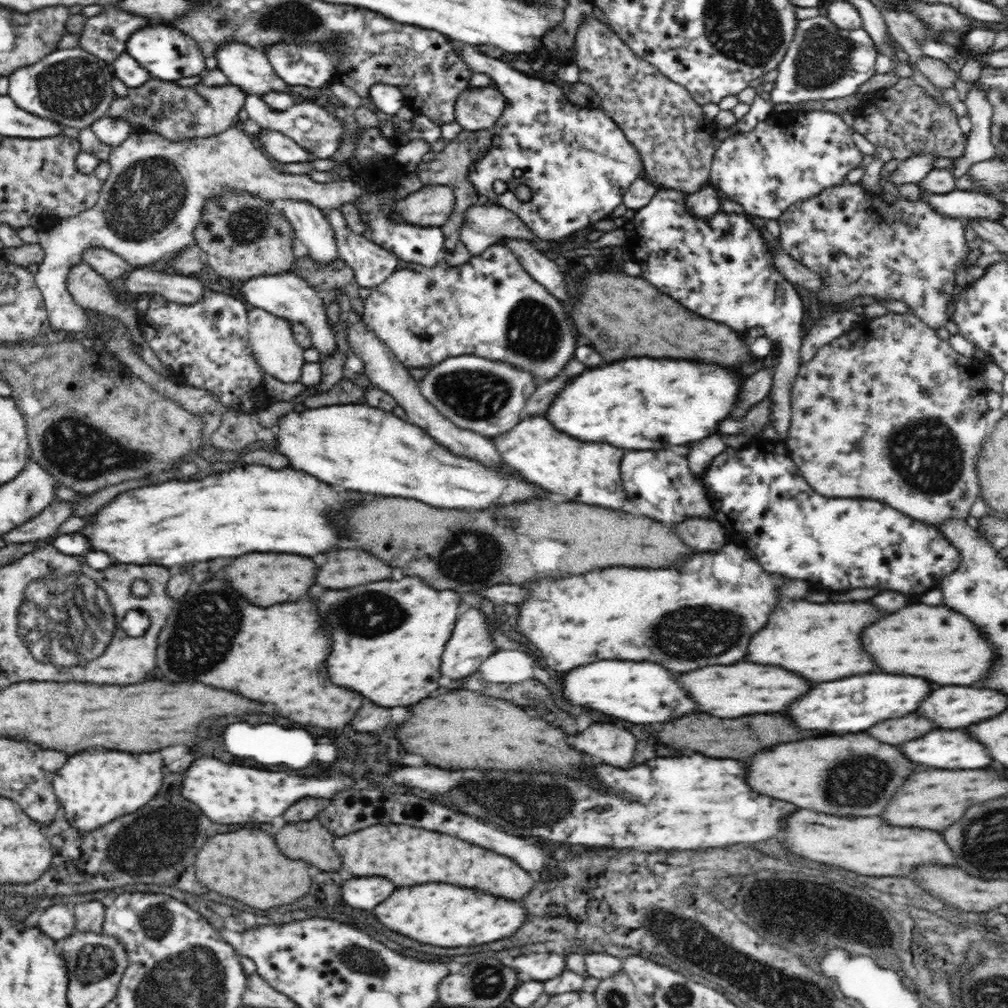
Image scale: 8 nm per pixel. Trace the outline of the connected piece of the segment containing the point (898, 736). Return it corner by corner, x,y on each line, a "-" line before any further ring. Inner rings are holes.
910,714
904,718
878,722
874,728
868,730
868,734
880,742
896,744
896,742
908,742
908,738
916,738
916,734
924,734
924,730
932,728
934,726
928,726
928,722
924,722
924,718
920,718
918,714

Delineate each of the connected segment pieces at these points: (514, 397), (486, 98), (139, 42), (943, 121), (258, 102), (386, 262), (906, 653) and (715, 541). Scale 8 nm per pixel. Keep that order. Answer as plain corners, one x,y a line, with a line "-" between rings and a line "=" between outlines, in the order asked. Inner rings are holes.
463,354
453,355
436,365
432,365
428,369
428,374
418,382
417,388
420,389
422,396
440,411
440,414
443,414
456,426
477,432
492,440
493,437
510,432
520,422
522,408
524,408
526,400
530,398
530,394
536,388
536,386
532,386
532,382
528,382
528,378
532,380
533,377
529,373
520,374
520,370
516,370
516,368
512,368
504,362
=
495,86
468,88
453,104
456,126
466,131
486,130
495,125
504,107
505,98
=
144,26
146,30
136,30
127,40
126,53
136,59
152,76
165,81
175,82
180,78
190,78
203,73
206,69
205,56
196,39
180,29
168,26
=
899,78
896,84
872,92
866,103
854,109
854,132
860,133
876,147
884,147
892,151
894,159
899,161
919,155
930,154
934,157
956,159
964,156
968,136
965,136
957,123
956,113
937,96
929,83
919,78
=
247,94
244,99
244,110
248,116
256,121
261,128
283,132
285,136
292,138
300,147
315,154
316,160
331,158
341,145
341,139
345,134
342,119
334,113
326,111
323,105
317,104
314,100
304,100
296,103
288,110
272,110
261,95
=
340,209
326,210
323,213
328,223
330,223
330,227
334,229
338,254
346,262
346,265
353,269
355,282
360,287
371,289
372,287
378,286
398,268
398,257
394,253
377,245
374,241
368,240
366,237
358,234
354,229
348,228
=
906,606
868,626
860,642
884,674
920,676
940,686
972,686
972,678
976,678
980,670
988,670
988,650
984,650
984,642
976,638
976,630
972,630
960,614
948,614
944,606
=
690,518
676,526
696,550
720,550
729,540
723,526
714,518
702,520
702,518

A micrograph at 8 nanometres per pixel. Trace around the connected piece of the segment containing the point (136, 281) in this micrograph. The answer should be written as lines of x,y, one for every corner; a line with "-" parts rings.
150,266
130,270
124,284
126,291
135,295
151,292
183,305
200,302
209,290
200,278
164,274
151,270

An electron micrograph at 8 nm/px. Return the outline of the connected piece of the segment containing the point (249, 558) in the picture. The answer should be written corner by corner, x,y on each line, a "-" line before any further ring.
244,554
224,568
226,582
256,606
272,606
278,602
296,602
312,586
312,562
296,554

